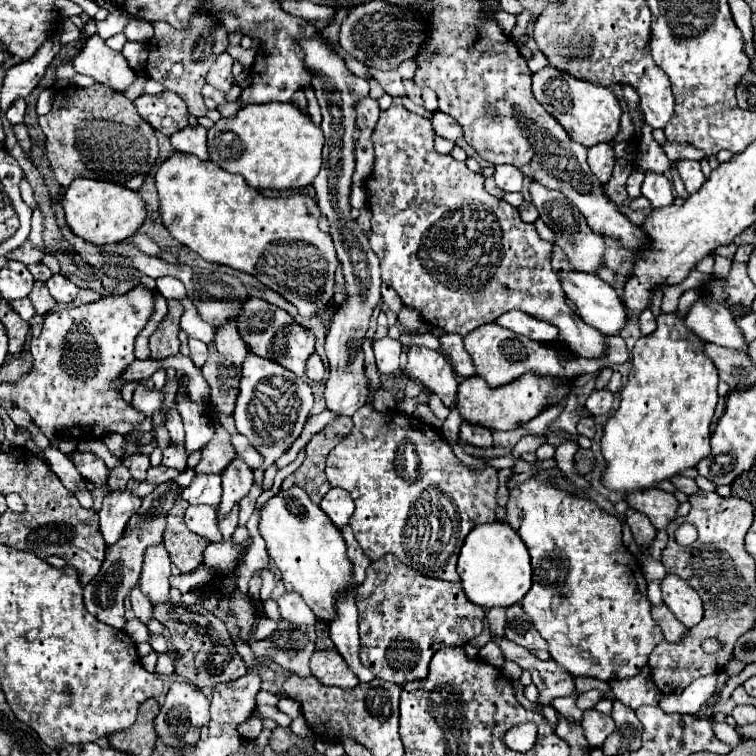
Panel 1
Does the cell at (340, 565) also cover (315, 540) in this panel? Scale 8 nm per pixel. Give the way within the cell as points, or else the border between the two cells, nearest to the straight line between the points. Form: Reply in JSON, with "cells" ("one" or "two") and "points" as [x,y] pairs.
{"cells":"one","points":[[324,558]]}

